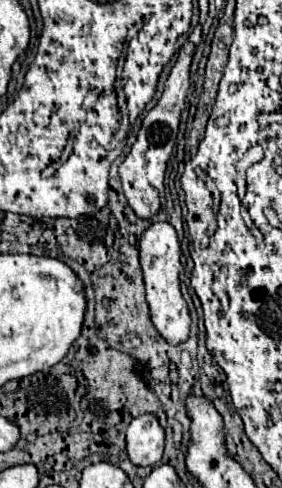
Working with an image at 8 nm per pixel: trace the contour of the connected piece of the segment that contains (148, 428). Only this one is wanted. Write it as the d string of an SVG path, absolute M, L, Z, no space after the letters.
M147 413L135 417L127 427L127 453L135 465L155 465L163 457L165 429L157 415Z

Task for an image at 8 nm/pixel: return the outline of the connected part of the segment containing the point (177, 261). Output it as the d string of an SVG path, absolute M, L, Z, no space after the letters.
M155 221L149 229L143 231L139 239L139 261L141 271L145 279L145 291L147 291L147 303L151 311L151 321L157 327L157 331L163 335L165 341L171 345L183 343L189 337L189 311L187 303L179 289L179 269L181 269L181 247L177 233L171 223L167 221Z

